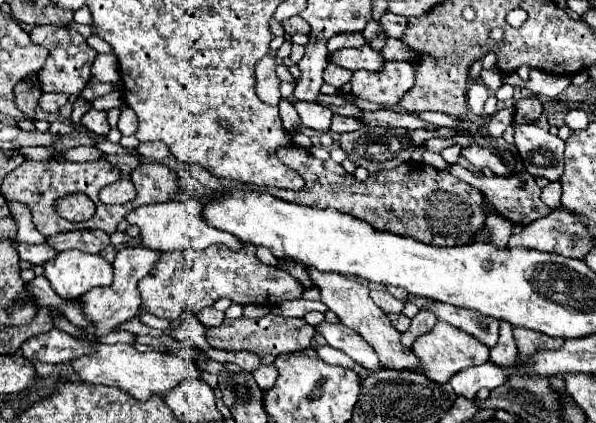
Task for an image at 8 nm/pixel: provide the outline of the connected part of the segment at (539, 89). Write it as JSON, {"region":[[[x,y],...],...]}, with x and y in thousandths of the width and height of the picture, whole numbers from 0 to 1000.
{"region":[[[891,165],[888,170],[888,189],[878,191],[866,170],[856,175],[842,175],[844,196],[854,196],[859,203],[876,206],[888,213],[894,227],[904,232],[924,232],[935,236],[935,227],[958,199],[955,180],[941,180],[941,175],[924,175],[924,170],[911,170],[911,165]]]}

